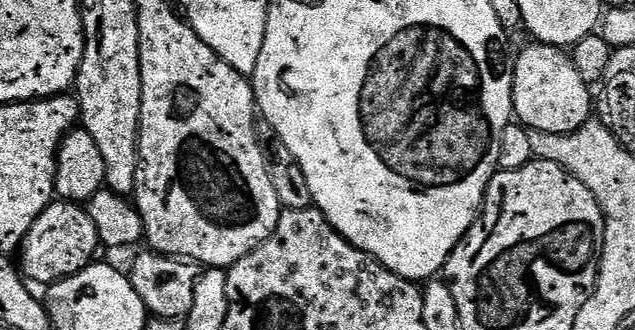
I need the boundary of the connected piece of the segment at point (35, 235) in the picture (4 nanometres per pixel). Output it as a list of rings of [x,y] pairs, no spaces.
[[[58,198],[43,210],[40,218],[36,218],[32,230],[28,230],[20,249],[20,271],[27,281],[49,286],[95,263],[97,252],[100,252],[100,245],[96,225],[85,207],[81,203]]]

